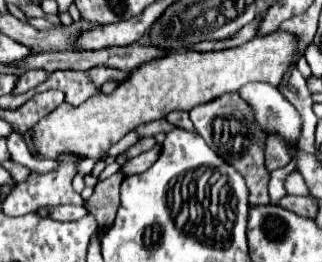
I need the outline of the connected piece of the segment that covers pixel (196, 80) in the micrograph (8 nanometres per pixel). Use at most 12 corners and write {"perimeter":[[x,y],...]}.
{"perimeter":[[298,38],[172,52],[110,96],[58,106],[24,140],[36,158],[100,158],[172,110],[278,86]]}

